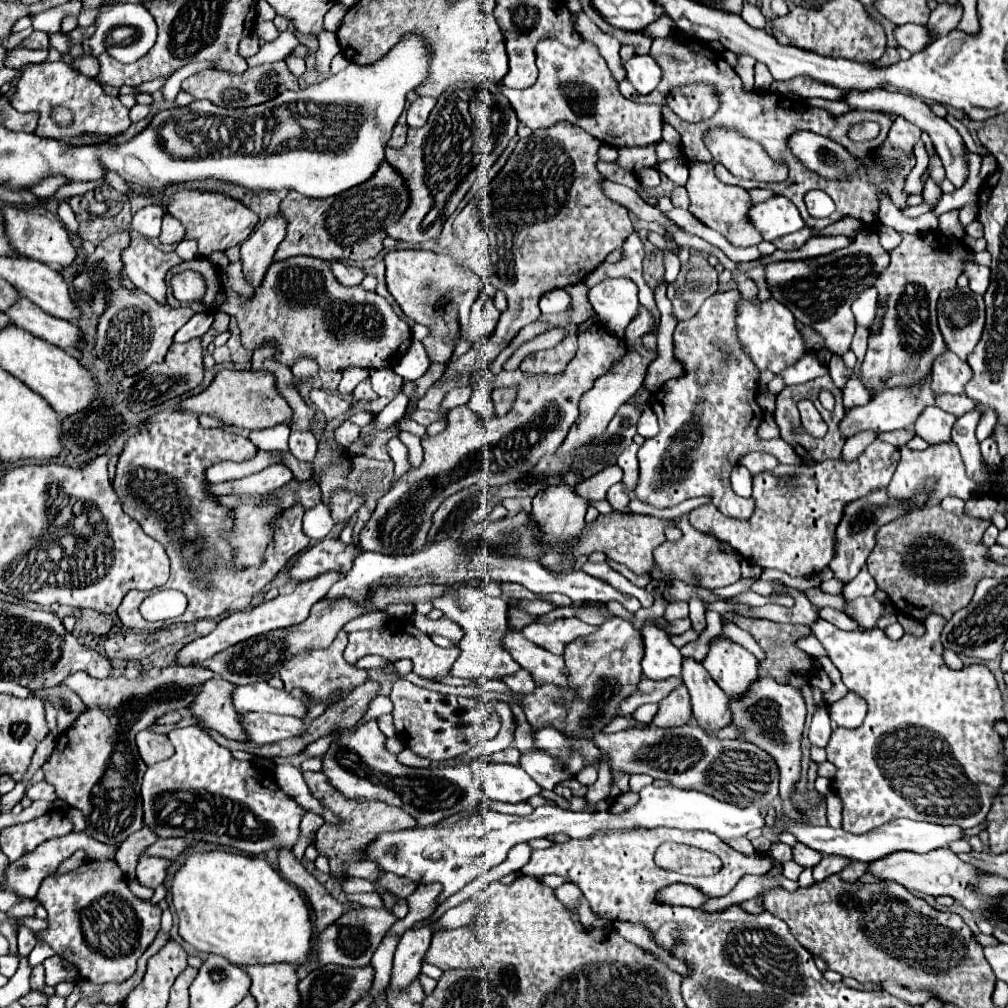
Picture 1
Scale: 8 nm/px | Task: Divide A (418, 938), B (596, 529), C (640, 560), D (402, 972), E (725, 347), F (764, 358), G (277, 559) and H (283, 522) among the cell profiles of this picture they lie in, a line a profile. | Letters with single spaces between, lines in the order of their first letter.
A D
B C
E
F
G H

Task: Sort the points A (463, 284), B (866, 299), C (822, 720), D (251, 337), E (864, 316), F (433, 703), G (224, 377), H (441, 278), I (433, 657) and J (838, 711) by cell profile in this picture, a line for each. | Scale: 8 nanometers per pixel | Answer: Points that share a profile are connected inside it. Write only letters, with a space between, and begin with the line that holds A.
A H
B E
C
D
F
G
I
J

